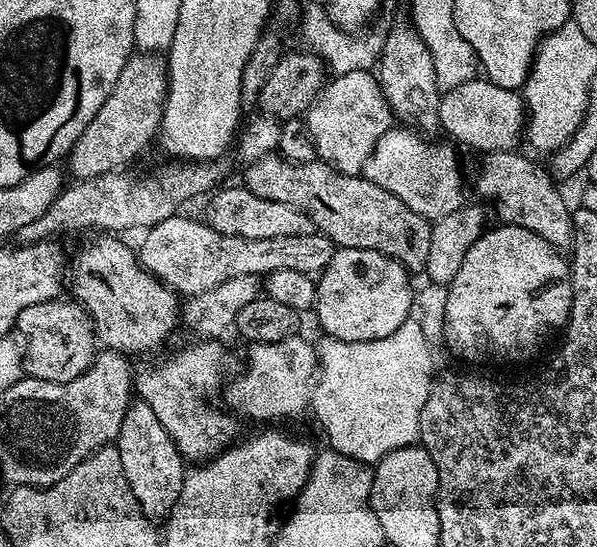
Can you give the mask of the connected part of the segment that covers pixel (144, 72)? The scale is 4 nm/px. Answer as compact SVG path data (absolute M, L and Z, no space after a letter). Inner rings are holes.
M136 52L126 60L122 72L118 72L118 80L114 88L110 88L110 96L94 112L94 120L86 124L82 136L73 144L66 155L66 170L73 179L93 178L125 169L127 162L132 162L148 145L153 145L154 139L160 133L160 121L164 111L164 101L168 95L168 67L163 57L152 52Z

